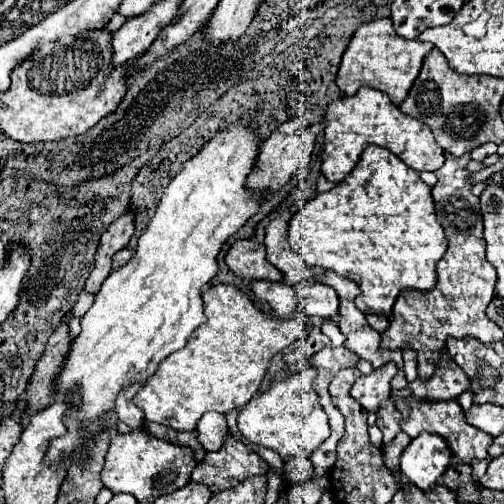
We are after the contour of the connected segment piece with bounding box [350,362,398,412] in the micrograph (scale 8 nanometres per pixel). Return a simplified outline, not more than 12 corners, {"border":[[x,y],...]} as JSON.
{"border":[[394,362],[360,376],[350,390],[368,412],[390,398]]}

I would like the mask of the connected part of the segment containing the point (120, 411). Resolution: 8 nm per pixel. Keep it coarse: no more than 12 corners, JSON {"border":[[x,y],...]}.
{"border":[[130,384],[116,398],[116,414],[132,430],[142,430],[144,414],[132,402],[142,384]]}

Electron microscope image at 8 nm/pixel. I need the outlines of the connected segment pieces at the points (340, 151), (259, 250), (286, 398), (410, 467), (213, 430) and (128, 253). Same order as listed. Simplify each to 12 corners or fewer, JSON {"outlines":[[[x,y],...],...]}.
{"outlines":[[[372,88],[326,110],[322,174],[342,182],[368,144],[438,170],[430,128]],[[236,240],[226,264],[246,280],[282,280],[264,244]],[[316,370],[274,382],[238,414],[252,444],[310,454],[330,436]],[[422,432],[400,456],[400,472],[430,490],[450,466],[442,438]],[[206,412],[196,438],[206,452],[222,446],[226,416]],[[122,248],[114,254],[112,268],[118,270],[132,256],[132,248]]]}

